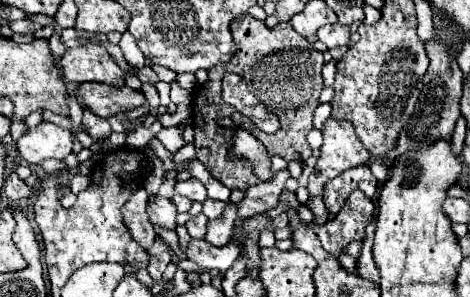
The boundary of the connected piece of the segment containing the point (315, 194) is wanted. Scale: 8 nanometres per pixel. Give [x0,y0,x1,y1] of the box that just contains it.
[308,117,370,225]

